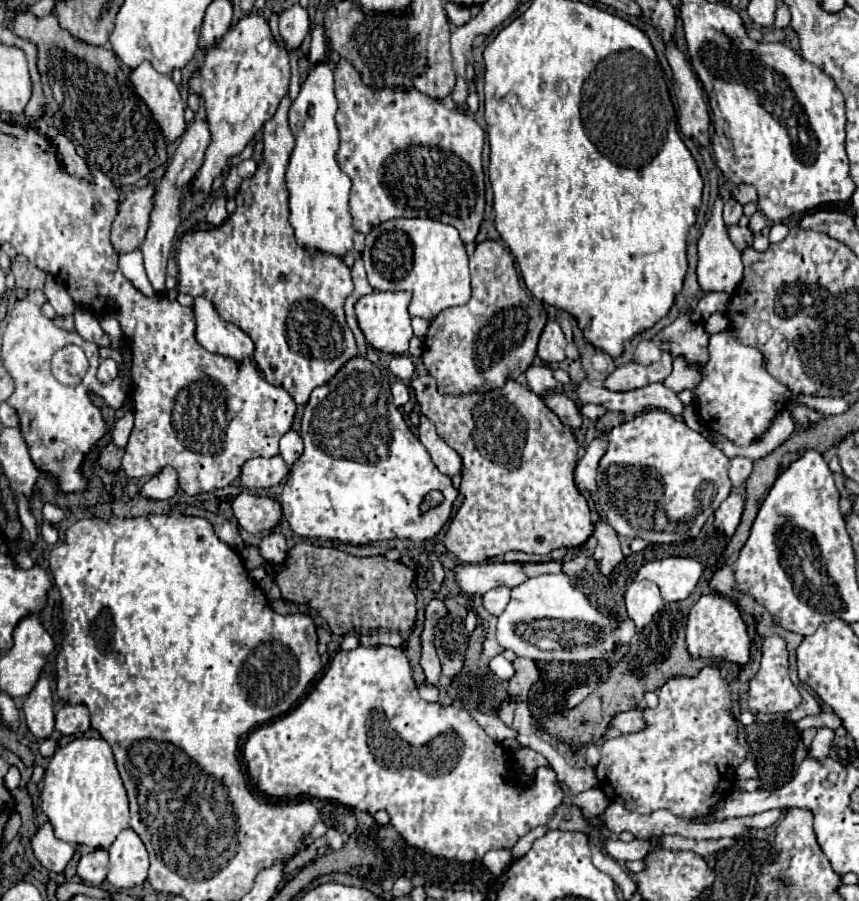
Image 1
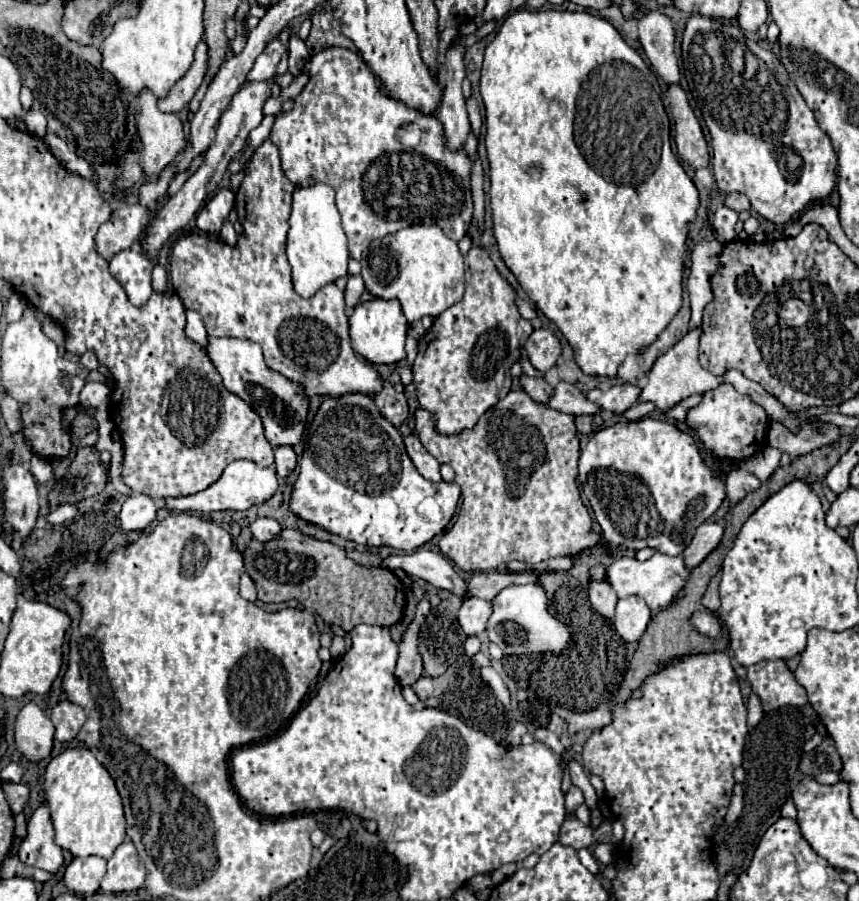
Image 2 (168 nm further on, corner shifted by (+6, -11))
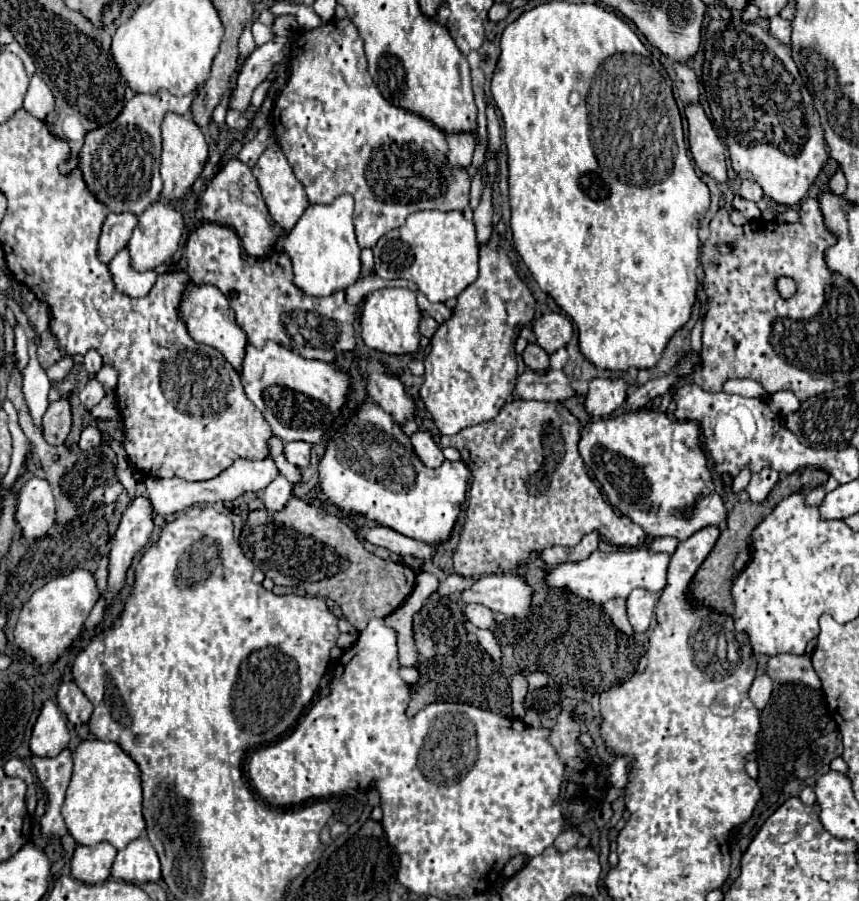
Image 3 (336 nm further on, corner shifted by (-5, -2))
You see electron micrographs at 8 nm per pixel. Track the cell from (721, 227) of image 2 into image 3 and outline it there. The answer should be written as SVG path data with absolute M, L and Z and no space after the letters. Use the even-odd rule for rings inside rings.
M735 196L735 200L733 200L733 208L737 208L747 220L755 220L755 218L761 216L757 204L751 202L751 200L745 200L745 198L741 198L741 196Z

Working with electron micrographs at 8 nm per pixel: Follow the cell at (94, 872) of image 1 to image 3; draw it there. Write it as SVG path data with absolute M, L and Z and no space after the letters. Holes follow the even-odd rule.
M99 842L95 846L77 846L71 858L71 876L85 884L105 882L109 878L115 854L117 850L109 842Z

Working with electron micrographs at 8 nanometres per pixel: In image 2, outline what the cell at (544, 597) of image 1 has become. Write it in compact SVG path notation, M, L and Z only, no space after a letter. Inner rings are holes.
M540 583L534 585L510 585L502 589L494 601L494 613L488 619L486 633L492 643L496 643L504 655L560 655L570 647L572 631L570 627L554 617L548 607L548 595Z

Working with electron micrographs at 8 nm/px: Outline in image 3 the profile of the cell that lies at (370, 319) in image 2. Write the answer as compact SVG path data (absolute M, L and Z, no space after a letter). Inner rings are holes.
M381 288L367 294L361 310L361 336L369 348L385 354L411 354L419 348L421 312L415 302L415 292L409 288Z

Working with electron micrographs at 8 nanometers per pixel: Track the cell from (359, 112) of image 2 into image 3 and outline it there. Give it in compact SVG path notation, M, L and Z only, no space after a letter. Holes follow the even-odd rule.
M349 18L331 20L331 22L321 24L319 28L313 28L313 30L307 30L307 32L299 32L297 38L291 42L291 54L289 54L289 66L287 66L287 84L285 84L285 88L275 98L271 126L275 130L277 144L281 146L281 150L285 146L285 156L287 156L287 160L289 160L289 164L291 164L297 180L303 184L309 204L331 204L343 192L349 192L355 198L353 224L355 224L357 242L359 242L361 248L373 248L383 234L387 234L389 230L399 228L399 226L403 226L403 222L407 220L407 216L411 212L431 210L431 208L445 210L445 212L447 210L459 210L459 212L463 212L469 206L469 184L471 184L471 178L469 178L467 170L457 170L457 168L451 168L447 164L447 160L445 160L447 158L445 134L437 126L433 126L429 120L425 120L425 118L415 116L415 114L411 114L411 112L407 112L403 108L397 108L397 106L389 104L379 94L377 86L373 84L373 80L371 80L369 72L367 72L367 60L365 60L365 52L363 52L363 40L361 40L355 24Z

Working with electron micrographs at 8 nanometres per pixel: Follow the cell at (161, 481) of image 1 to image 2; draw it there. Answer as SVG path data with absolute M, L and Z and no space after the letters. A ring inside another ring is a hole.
M132 495L120 511L120 525L124 531L142 531L156 519L158 505L150 495Z

